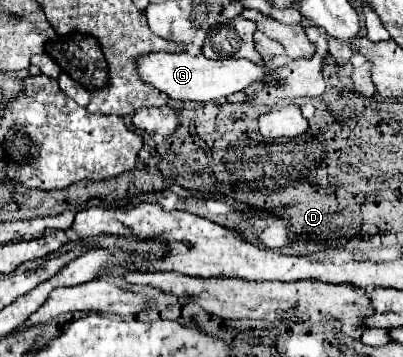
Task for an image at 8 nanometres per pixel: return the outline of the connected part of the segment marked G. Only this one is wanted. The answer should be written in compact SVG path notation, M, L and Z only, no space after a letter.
M150 53L138 59L138 73L142 81L180 101L214 101L230 93L244 91L248 85L262 81L270 73L268 63L252 63L248 59L206 59L204 55L188 53Z

